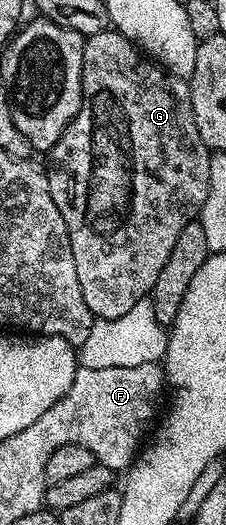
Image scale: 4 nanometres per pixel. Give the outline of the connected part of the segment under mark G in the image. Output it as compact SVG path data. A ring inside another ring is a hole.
M104 30L86 37L83 41L83 101L73 122L69 122L59 141L51 148L49 159L51 165L46 165L45 168L49 190L53 194L53 202L57 202L57 210L61 210L61 218L65 218L65 226L71 239L73 262L77 266L77 282L81 284L81 298L85 300L85 306L95 320L121 318L121 314L129 314L129 310L133 310L137 302L150 297L157 282L157 274L161 274L161 266L165 266L165 261L169 259L169 250L173 250L173 242L177 242L177 234L181 234L181 230L185 230L185 226L192 223L202 212L209 190L209 150L201 142L195 125L188 81L168 74L117 31Z

